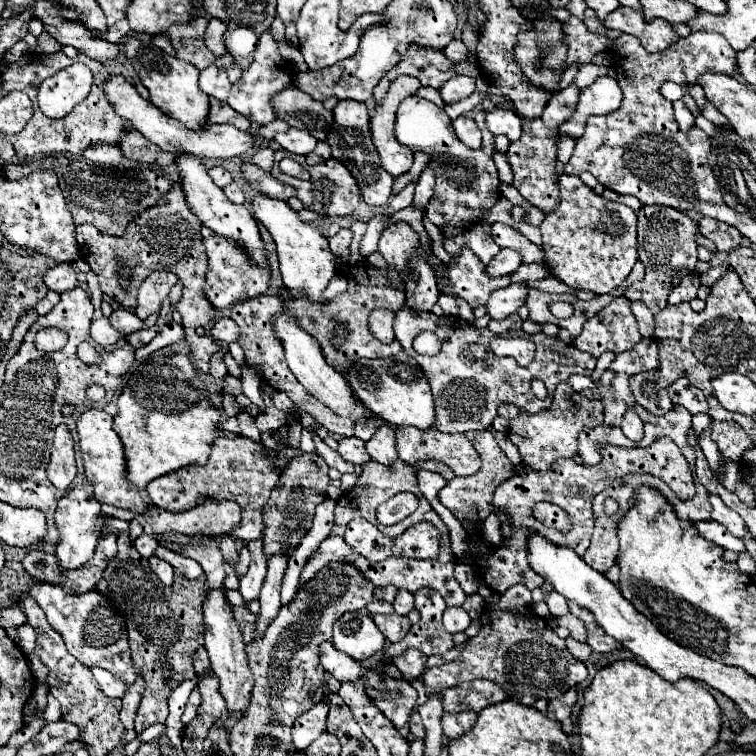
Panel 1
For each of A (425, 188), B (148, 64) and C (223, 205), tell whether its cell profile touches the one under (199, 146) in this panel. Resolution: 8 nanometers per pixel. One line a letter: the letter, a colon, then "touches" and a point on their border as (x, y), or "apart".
A: apart
B: touches (176, 119)
C: touches (190, 154)

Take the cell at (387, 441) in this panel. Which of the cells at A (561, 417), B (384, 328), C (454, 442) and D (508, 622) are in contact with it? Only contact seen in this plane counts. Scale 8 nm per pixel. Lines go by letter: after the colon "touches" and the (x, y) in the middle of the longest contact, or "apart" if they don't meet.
A: apart
B: apart
C: touches (395, 443)
D: apart

